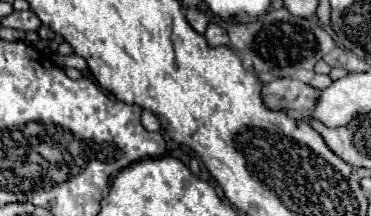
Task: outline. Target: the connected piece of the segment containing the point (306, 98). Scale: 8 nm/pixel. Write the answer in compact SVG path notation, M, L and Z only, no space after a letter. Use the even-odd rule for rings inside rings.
M289 77L263 85L263 99L265 105L271 109L289 109L307 115L319 101L319 95L319 89Z

